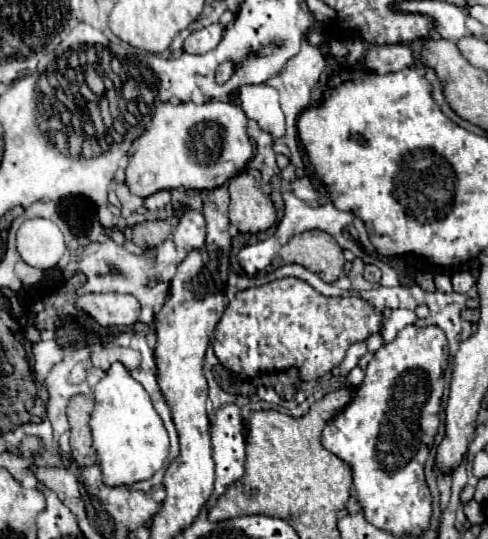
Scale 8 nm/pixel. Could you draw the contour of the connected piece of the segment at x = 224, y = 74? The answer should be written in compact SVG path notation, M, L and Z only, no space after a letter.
M224 62L224 64L220 64L218 70L216 70L216 82L218 82L218 84L228 82L228 80L232 78L234 70L236 70L236 64L234 64L234 62Z

